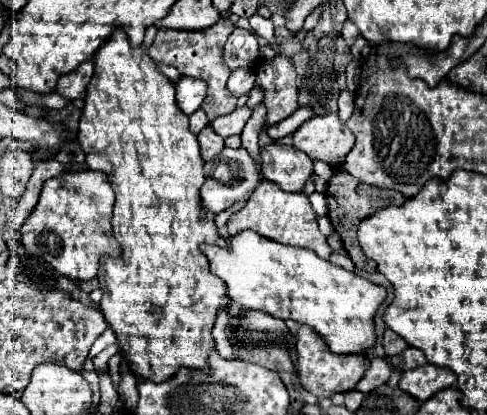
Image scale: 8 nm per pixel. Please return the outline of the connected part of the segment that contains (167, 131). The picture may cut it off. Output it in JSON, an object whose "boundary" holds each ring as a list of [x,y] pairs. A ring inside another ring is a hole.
{"boundary":[[[116,30],[106,44],[96,52],[94,56],[94,76],[92,82],[88,86],[88,94],[86,94],[86,106],[80,118],[80,132],[78,132],[78,142],[86,154],[86,164],[90,170],[98,170],[104,172],[108,176],[108,182],[112,184],[114,192],[116,192],[116,202],[114,202],[114,214],[112,214],[112,232],[114,238],[122,244],[122,256],[120,258],[104,258],[102,266],[98,270],[98,284],[102,294],[100,300],[100,310],[106,318],[106,322],[110,324],[110,328],[114,330],[116,338],[118,338],[118,350],[124,356],[124,360],[128,362],[128,370],[138,378],[138,380],[150,380],[150,382],[162,382],[162,380],[170,380],[172,376],[178,374],[180,368],[188,368],[188,370],[200,370],[204,374],[210,374],[210,364],[208,364],[208,354],[216,350],[216,342],[212,338],[212,328],[216,324],[216,314],[222,308],[228,308],[228,298],[226,298],[226,284],[222,284],[220,278],[212,276],[208,270],[208,260],[206,256],[200,252],[200,244],[202,242],[210,242],[210,244],[218,244],[218,246],[226,246],[226,240],[218,234],[216,224],[214,224],[214,214],[206,212],[200,204],[200,186],[204,180],[204,160],[200,156],[200,148],[198,148],[198,140],[196,136],[188,130],[188,116],[176,106],[176,90],[174,84],[160,74],[160,70],[156,68],[154,60],[146,54],[146,50],[142,46],[132,48],[128,42],[128,36],[124,30]]]}

